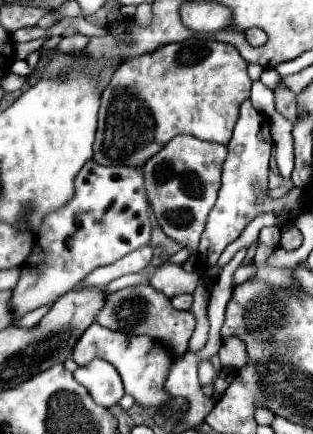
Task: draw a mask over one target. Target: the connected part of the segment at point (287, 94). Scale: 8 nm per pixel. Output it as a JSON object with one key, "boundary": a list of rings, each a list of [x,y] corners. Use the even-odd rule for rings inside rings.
{"boundary":[[[283,81],[277,83],[275,87],[275,103],[277,103],[277,111],[283,113],[289,121],[295,121],[295,93],[289,91]]]}

